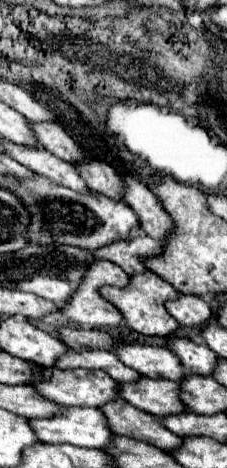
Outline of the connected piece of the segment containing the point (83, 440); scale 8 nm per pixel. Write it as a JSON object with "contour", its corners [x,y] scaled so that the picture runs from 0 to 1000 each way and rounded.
{"contour":[[[273,868],[229,893],[159,893],[132,902],[150,927],[203,949],[326,949],[361,957],[458,957],[485,949],[493,923],[467,893],[423,872]]]}

